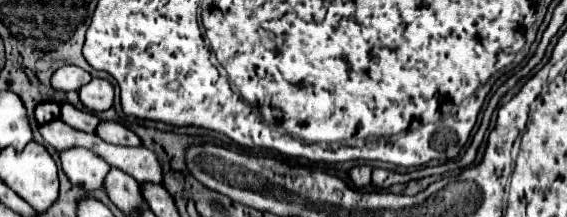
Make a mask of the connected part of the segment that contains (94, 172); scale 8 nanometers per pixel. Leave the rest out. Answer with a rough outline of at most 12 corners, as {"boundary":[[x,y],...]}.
{"boundary":[[87,148],[59,152],[61,168],[85,190],[103,186],[109,164]]}

